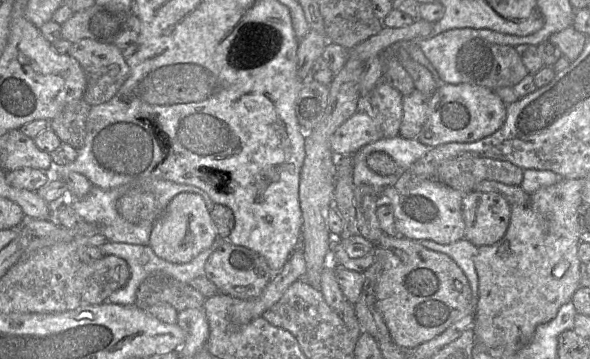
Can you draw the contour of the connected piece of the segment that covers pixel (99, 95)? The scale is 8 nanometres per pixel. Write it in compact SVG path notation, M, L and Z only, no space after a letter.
M81 39L72 43L68 54L79 62L85 73L87 85L82 99L91 106L111 100L130 76L130 68L123 57L123 53L114 43Z

